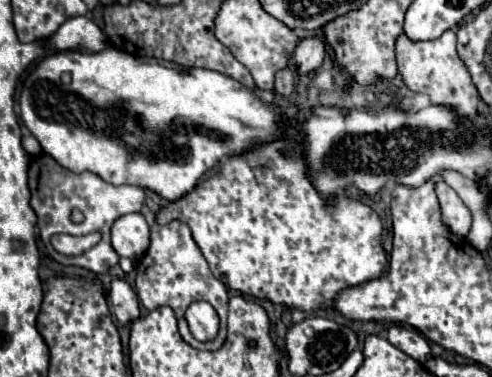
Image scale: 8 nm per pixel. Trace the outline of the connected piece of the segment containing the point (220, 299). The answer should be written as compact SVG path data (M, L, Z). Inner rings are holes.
M170 221L166 225L158 225L154 223L152 225L152 243L144 255L144 259L136 261L136 283L134 283L134 289L142 301L142 305L150 311L150 309L156 309L160 305L170 305L176 313L176 319L178 319L178 327L180 327L180 335L182 339L196 347L196 349L208 349L208 351L216 351L222 347L224 339L226 339L226 311L228 311L228 289L222 281L218 281L212 273L210 273L210 267L208 267L208 261L204 259L204 255L200 253L198 245L194 243L192 239L192 233L188 229L188 225L180 223L180 221ZM192 301L208 301L218 317L220 317L220 331L218 331L218 337L212 339L212 341L206 341L206 343L200 343L196 341L192 335L190 335L190 329L188 329L188 323L184 319L184 313L186 313L186 307L192 303Z

